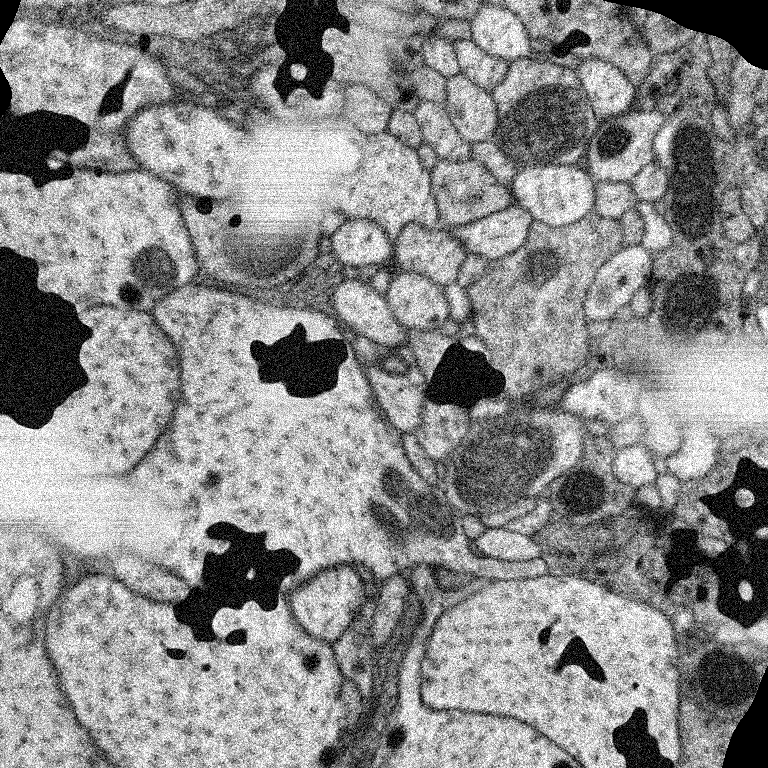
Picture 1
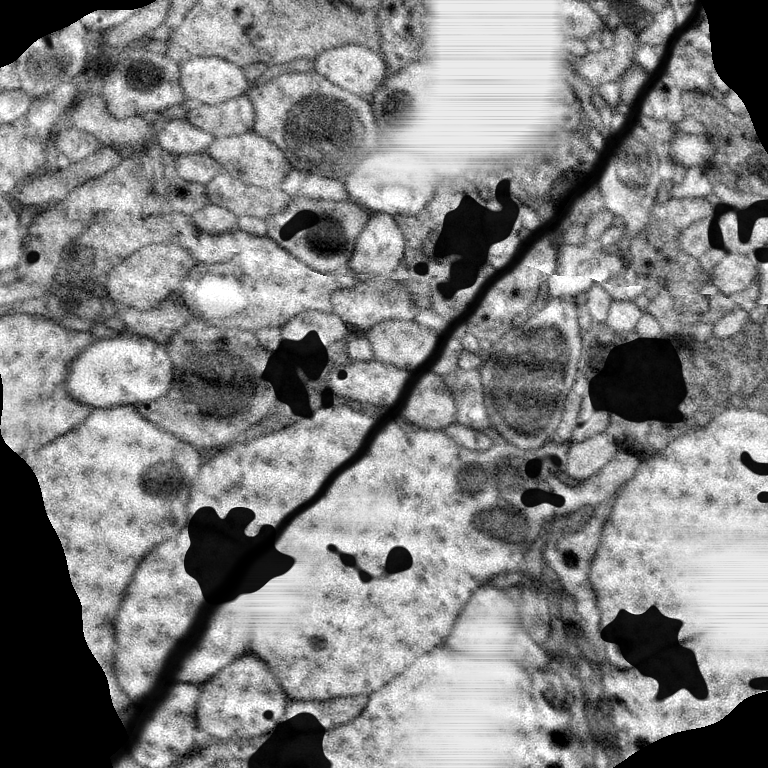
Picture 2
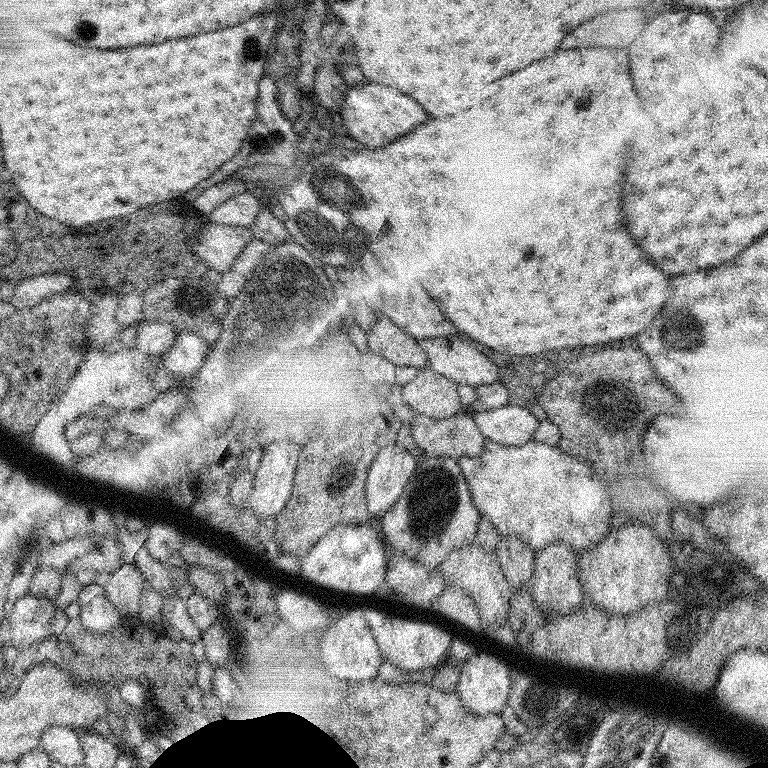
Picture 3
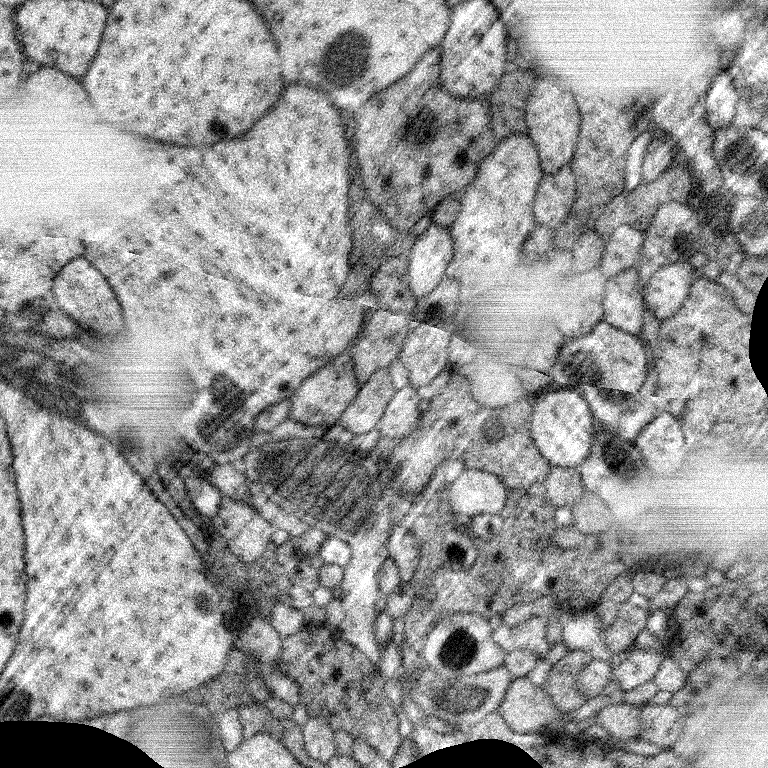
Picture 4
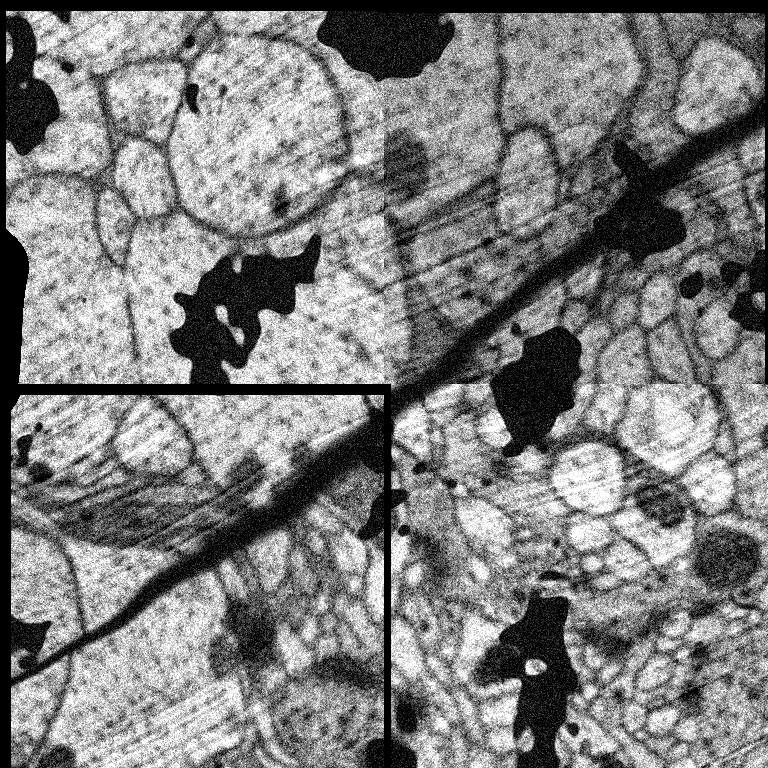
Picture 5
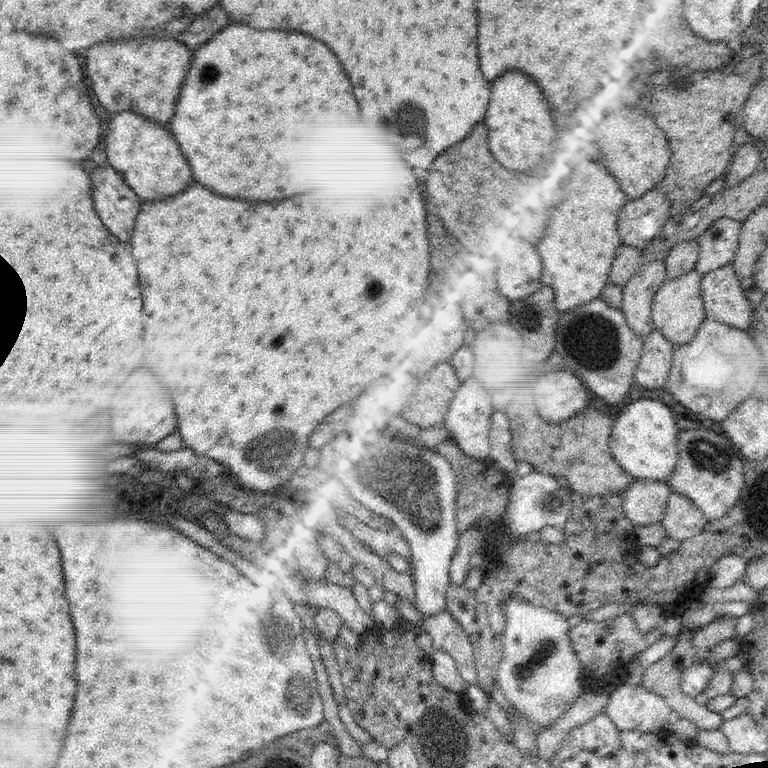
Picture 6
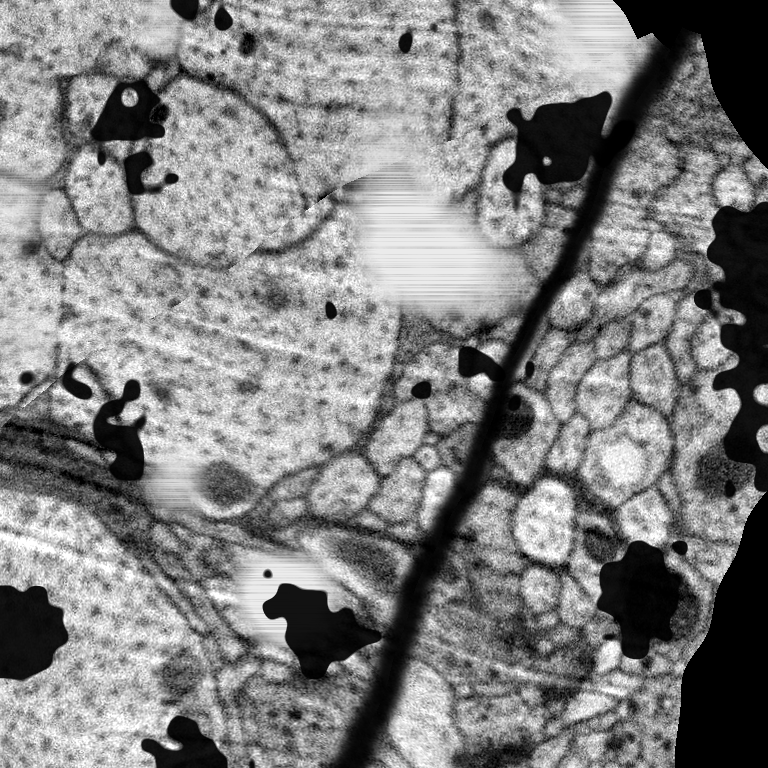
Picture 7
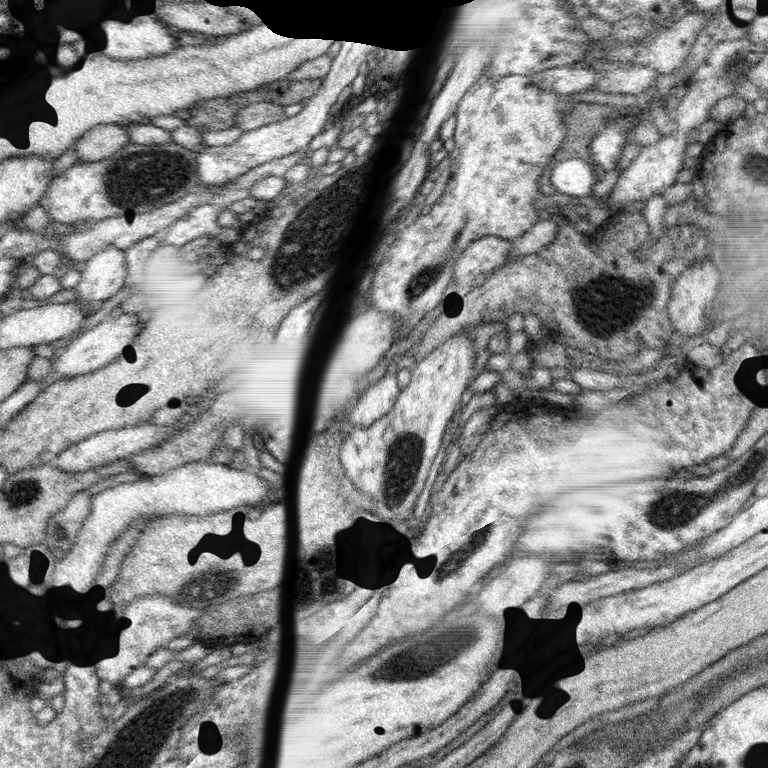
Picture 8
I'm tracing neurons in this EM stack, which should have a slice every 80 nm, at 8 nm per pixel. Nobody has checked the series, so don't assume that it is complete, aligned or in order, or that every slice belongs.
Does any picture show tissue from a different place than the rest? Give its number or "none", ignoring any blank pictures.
8

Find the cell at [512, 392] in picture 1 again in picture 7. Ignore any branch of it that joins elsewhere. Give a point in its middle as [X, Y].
[486, 521]

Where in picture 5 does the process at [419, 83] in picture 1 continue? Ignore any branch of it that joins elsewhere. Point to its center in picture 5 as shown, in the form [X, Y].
[625, 312]

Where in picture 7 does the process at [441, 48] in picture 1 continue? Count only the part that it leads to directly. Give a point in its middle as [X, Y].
[651, 323]

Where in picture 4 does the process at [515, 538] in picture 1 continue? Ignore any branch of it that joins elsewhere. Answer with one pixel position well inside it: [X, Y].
[204, 495]

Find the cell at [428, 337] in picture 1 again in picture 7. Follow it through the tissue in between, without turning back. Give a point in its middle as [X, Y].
[399, 494]

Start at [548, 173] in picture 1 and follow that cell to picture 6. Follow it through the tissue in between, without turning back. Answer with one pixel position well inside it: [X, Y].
[644, 443]

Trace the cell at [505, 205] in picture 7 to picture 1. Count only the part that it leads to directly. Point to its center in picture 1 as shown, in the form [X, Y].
[186, 143]

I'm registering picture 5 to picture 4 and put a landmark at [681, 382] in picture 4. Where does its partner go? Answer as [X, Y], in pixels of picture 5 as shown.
[753, 422]

